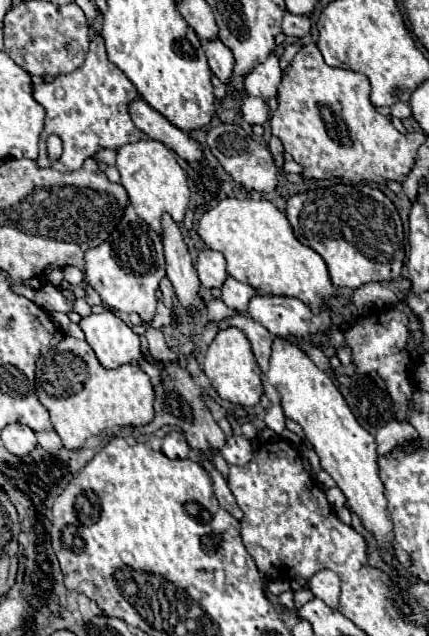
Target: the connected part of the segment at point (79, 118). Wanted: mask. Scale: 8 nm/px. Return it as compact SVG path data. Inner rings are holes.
M95 35L91 47L87 51L85 63L69 75L57 77L53 83L35 85L35 99L47 111L45 129L39 141L39 167L51 167L61 173L75 171L83 165L87 157L93 157L99 149L119 149L121 145L135 143L143 139L143 131L139 131L129 115L131 101L141 95L133 87L133 83L125 77L125 73L113 65L105 51L105 41L101 35ZM57 135L63 141L63 153L59 159L49 159L47 155L47 137Z

